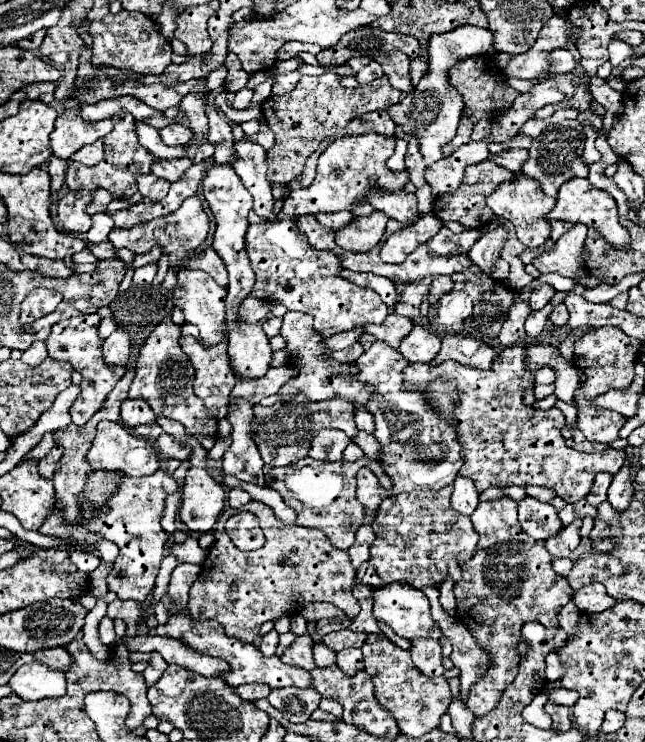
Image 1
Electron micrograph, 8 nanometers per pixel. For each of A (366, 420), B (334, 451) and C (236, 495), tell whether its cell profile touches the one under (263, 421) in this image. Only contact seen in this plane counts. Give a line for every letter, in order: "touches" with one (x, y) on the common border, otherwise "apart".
A: touches (354, 420)
B: touches (327, 428)
C: apart

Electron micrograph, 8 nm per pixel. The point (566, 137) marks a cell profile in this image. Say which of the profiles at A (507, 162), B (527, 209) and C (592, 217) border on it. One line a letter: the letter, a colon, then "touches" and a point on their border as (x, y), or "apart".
A: touches (525, 160)
B: touches (538, 183)
C: touches (567, 181)

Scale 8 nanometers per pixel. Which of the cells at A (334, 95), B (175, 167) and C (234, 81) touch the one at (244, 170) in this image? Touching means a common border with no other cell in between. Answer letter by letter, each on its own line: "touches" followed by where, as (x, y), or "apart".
A: touches (267, 168)
B: apart
C: apart

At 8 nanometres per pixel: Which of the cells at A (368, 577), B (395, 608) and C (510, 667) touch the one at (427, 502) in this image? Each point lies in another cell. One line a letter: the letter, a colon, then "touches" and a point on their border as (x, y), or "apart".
A: touches (376, 572)
B: touches (404, 583)
C: touches (476, 542)

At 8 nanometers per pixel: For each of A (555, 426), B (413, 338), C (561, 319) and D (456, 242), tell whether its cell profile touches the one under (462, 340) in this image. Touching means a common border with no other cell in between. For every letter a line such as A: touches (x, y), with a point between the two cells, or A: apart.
A: touches (466, 365)
B: touches (439, 349)
C: apart
D: apart

